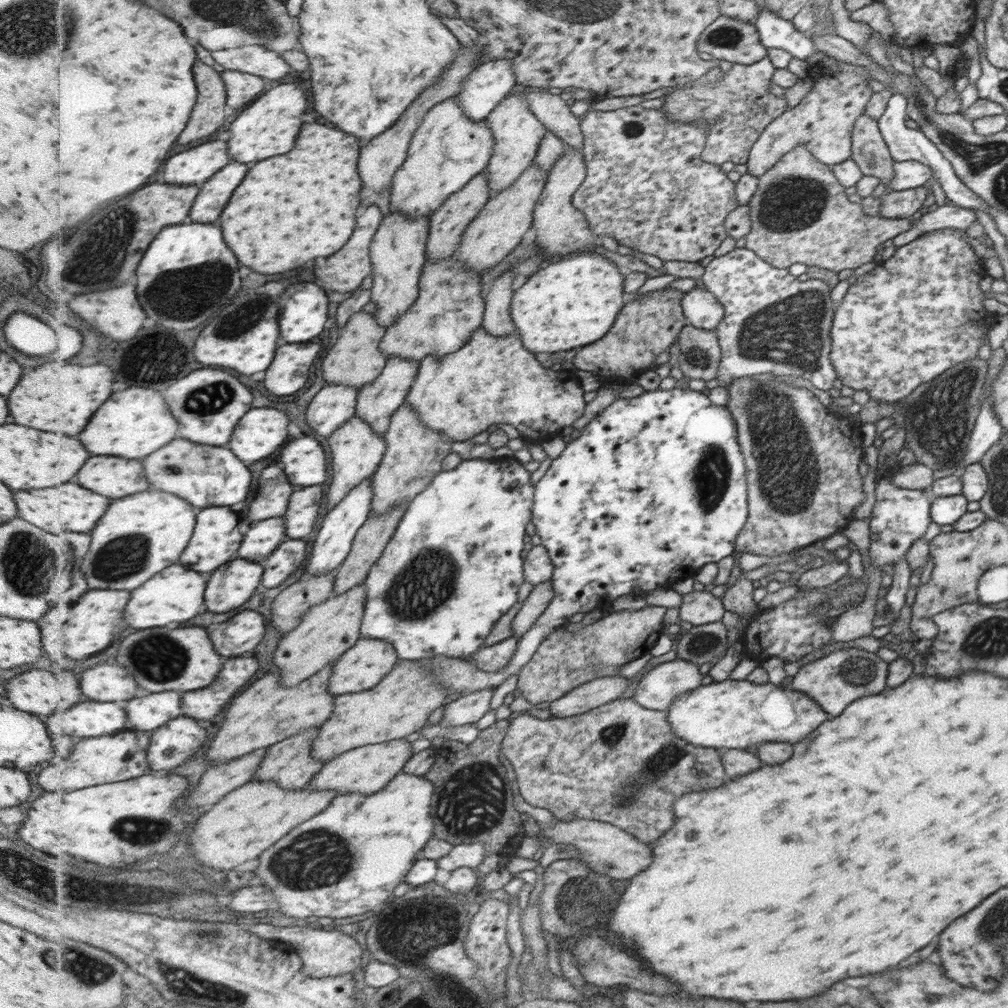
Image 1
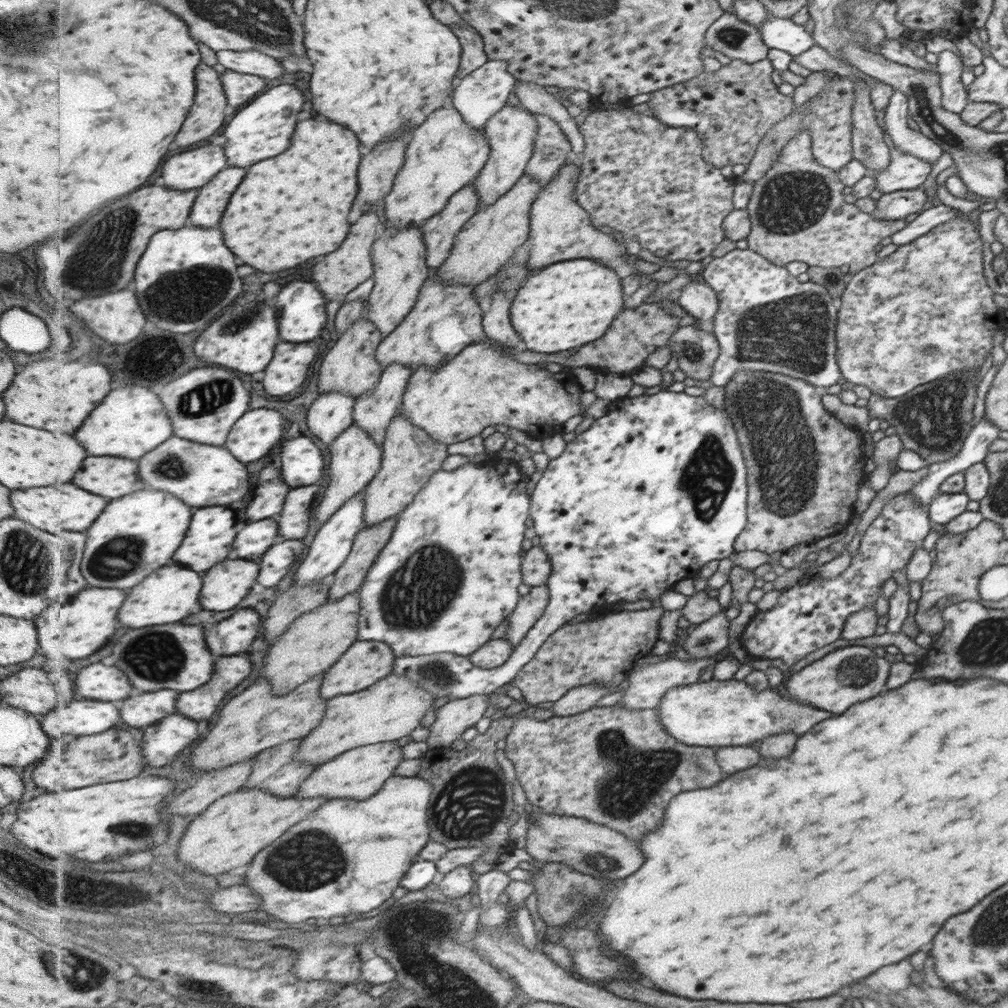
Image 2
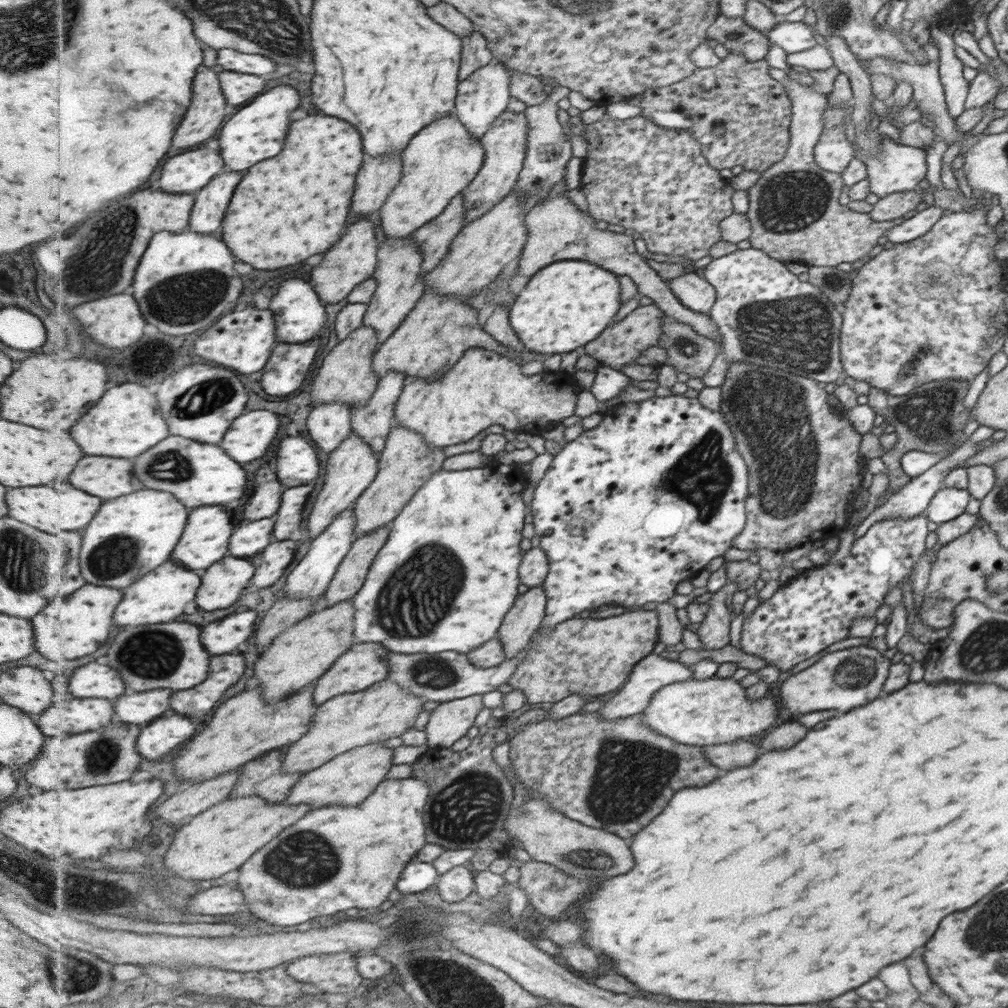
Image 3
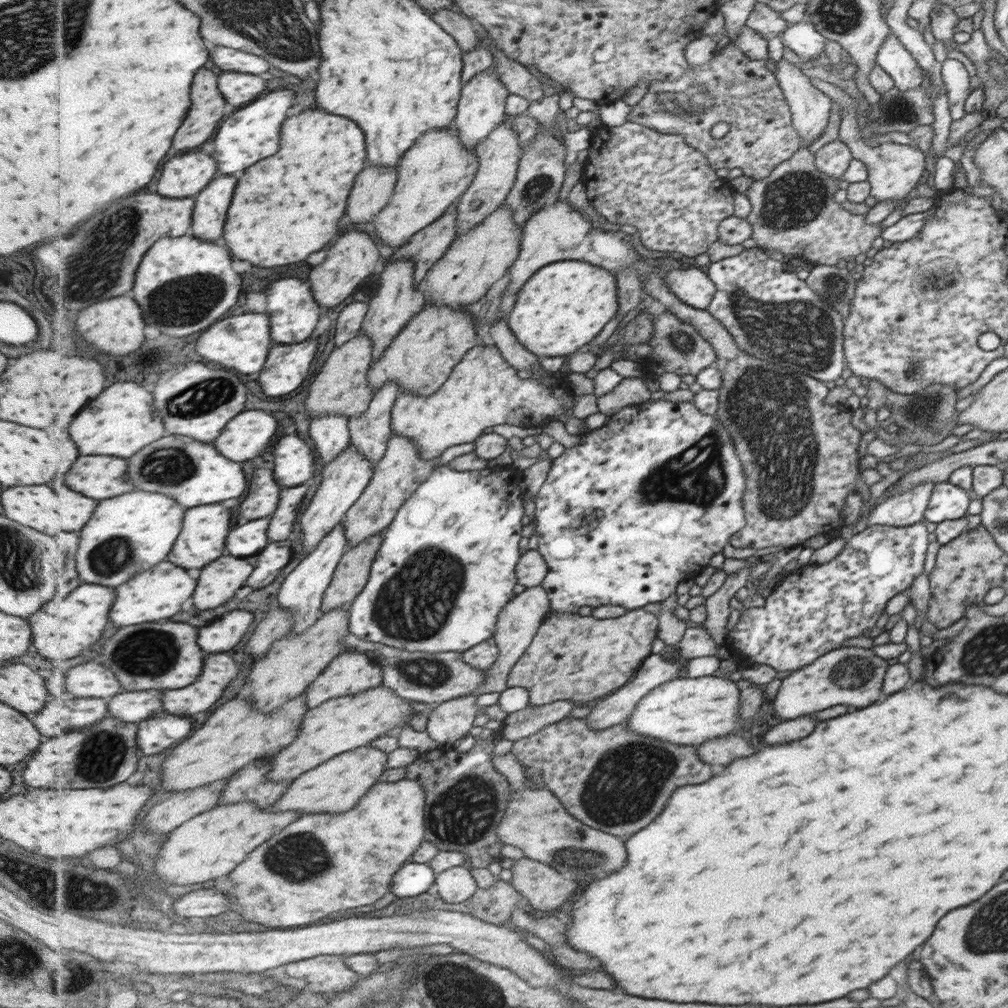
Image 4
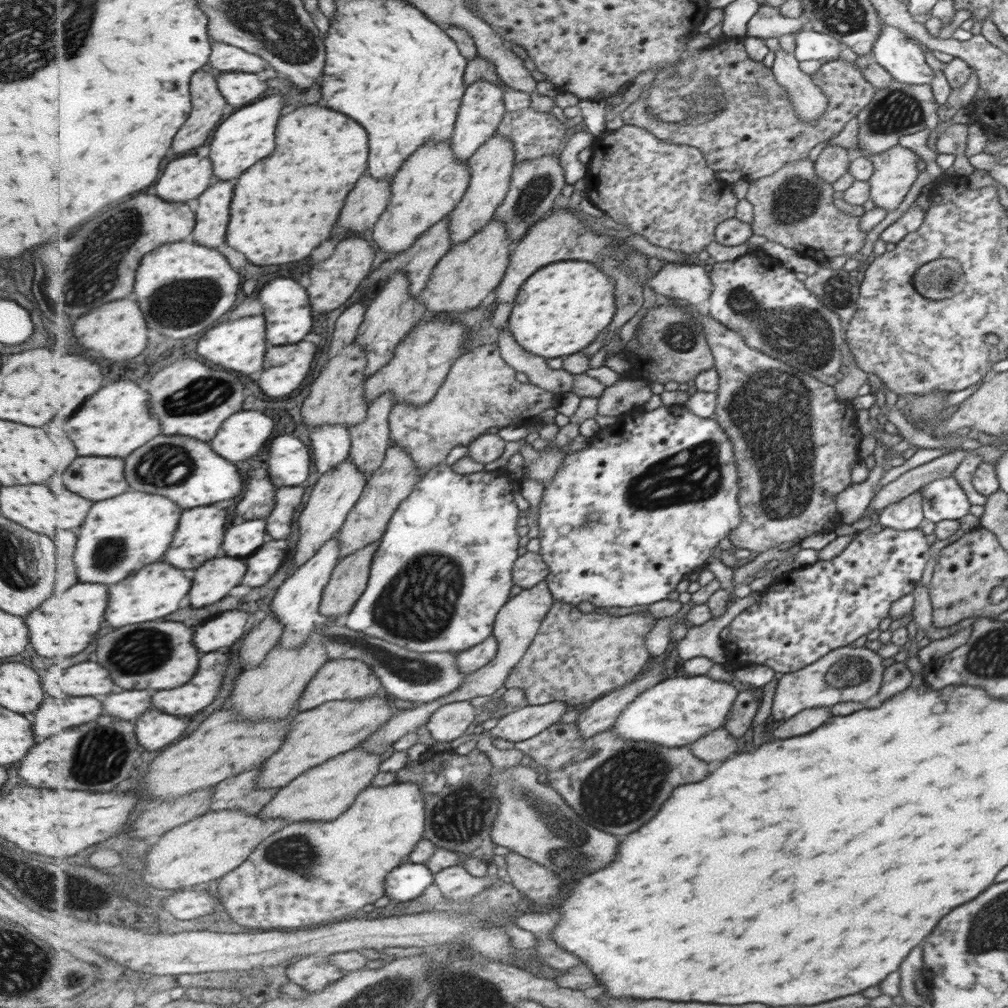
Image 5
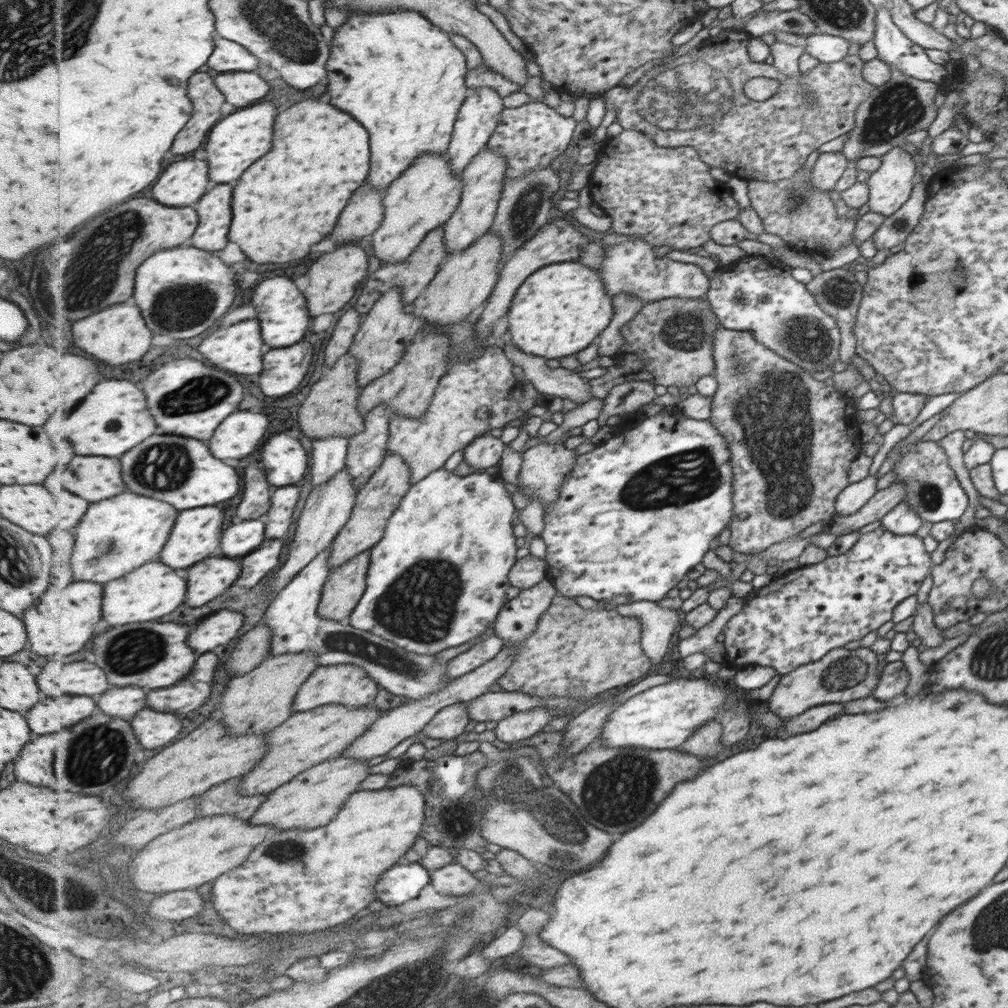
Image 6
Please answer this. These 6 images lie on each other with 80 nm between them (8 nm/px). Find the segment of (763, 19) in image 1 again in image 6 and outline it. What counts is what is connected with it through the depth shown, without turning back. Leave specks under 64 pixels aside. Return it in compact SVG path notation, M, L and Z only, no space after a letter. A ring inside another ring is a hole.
M819 32L801 38L799 43L804 45L803 53L805 52L823 63L841 60L846 55L849 45L844 38Z

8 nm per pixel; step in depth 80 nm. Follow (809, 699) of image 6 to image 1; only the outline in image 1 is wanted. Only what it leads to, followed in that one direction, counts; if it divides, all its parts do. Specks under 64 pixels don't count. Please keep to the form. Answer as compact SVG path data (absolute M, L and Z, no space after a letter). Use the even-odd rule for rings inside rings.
M857 648L840 649L825 655L813 662L806 663L792 676L790 687L791 690L797 690L800 693L807 694L807 698L811 698L814 702L819 702L819 706L823 706L823 710L827 710L827 714L831 716L837 716L841 714L841 710L857 700L857 698L865 698L865 696L871 696L881 693L881 690L885 688L885 674L888 673L888 668L885 662L881 662L877 658L877 670L875 670L875 678L871 678L871 682L863 684L863 686L853 686L849 682L845 682L841 676L839 676L839 668L841 664L847 660L847 658L853 658L853 656L861 656L861 658L869 658L871 654L865 652L865 650Z

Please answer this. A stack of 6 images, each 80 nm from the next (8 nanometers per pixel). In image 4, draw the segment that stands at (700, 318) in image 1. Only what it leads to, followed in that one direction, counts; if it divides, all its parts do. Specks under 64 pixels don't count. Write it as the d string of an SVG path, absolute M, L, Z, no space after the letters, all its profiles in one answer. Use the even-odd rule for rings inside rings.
M705 268L672 270L662 273L662 277L667 288L693 308L708 310L717 294L717 287Z

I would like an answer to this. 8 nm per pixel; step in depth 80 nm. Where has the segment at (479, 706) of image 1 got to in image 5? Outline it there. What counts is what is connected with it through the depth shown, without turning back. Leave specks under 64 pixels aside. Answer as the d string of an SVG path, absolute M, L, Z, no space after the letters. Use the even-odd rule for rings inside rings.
M471 701L451 702L435 711L426 728L436 742L451 742L469 730L476 715Z

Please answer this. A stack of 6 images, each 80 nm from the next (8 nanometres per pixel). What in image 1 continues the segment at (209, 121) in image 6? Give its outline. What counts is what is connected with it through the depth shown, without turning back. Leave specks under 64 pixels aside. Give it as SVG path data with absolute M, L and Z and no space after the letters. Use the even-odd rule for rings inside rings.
M199 60L195 64L195 80L199 82L199 106L195 106L197 110L191 116L187 130L179 136L179 146L215 134L227 118L223 110L227 106L227 88L221 73Z

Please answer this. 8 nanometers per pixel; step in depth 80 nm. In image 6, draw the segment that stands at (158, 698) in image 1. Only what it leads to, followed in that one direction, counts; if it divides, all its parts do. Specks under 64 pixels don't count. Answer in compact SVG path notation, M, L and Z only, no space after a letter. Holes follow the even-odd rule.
M135 686L113 688L99 698L99 708L109 716L133 718L137 712L147 708L147 690Z

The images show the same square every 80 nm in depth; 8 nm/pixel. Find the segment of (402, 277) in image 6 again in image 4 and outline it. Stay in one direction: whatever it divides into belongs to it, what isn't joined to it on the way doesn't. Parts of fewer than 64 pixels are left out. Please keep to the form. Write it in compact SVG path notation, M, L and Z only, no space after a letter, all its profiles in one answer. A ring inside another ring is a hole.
M455 203L439 221L415 234L407 244L393 253L393 259L407 257L416 262L415 275L420 284L434 268L435 263L446 256L454 240L458 238L458 203Z

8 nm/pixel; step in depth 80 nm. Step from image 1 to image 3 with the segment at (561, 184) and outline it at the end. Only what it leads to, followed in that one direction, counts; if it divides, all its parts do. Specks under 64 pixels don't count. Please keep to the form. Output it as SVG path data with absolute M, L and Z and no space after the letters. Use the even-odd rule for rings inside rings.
M563 191L558 195L551 195L539 206L527 213L525 216L527 229L530 230L526 247L519 258L519 267L523 276L535 276L545 266L559 262L559 260L578 259L587 260L615 272L619 277L629 276L638 285L641 295L652 299L668 318L691 325L699 334L712 338L718 342L721 351L721 339L719 338L719 327L709 314L695 312L687 308L677 295L671 291L668 281L661 280L659 274L637 254L635 240L628 234L615 234L615 232L602 231L595 228L594 218L587 212L579 210L571 200L565 196Z

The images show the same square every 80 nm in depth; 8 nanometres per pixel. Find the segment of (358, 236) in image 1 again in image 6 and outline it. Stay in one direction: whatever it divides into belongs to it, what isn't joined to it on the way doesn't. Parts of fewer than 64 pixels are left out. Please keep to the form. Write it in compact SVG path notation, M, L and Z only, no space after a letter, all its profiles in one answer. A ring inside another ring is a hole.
M347 244L337 252L319 258L309 272L311 286L307 288L307 300L311 306L311 314L321 316L321 314L339 312L345 304L351 302L351 298L355 298L357 288L365 280L367 272L369 272L369 254L363 246L357 244Z

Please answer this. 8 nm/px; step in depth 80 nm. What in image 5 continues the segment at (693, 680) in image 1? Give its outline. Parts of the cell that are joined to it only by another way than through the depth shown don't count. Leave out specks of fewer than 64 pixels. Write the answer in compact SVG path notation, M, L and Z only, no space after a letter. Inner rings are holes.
M649 664L644 677L633 680L630 684L611 691L605 697L595 701L587 710L581 712L574 722L584 738L609 731L617 723L619 716L639 698L643 692L654 688L667 679L664 665Z

